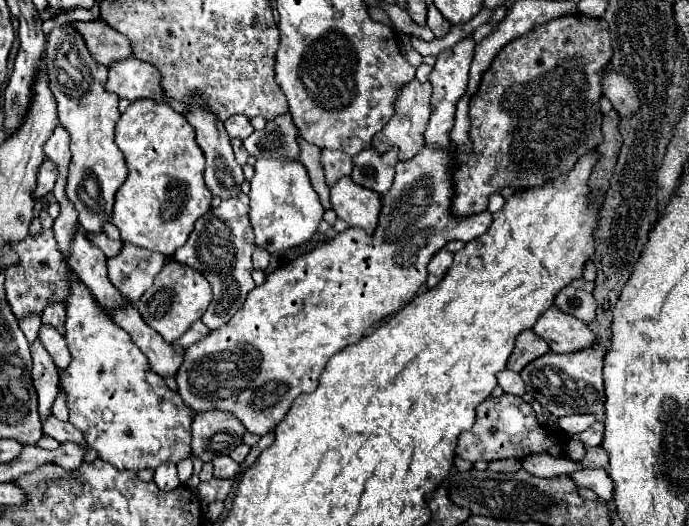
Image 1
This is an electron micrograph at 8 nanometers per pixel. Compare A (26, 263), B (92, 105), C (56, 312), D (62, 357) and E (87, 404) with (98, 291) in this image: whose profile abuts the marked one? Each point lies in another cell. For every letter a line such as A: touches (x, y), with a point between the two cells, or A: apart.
A: touches (69, 266)
B: touches (83, 229)
C: apart
D: apart
E: touches (89, 291)

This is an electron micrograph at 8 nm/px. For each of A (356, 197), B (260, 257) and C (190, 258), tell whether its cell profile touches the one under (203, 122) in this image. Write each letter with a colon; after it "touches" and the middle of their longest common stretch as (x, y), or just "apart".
A: apart
B: apart
C: touches (232, 197)

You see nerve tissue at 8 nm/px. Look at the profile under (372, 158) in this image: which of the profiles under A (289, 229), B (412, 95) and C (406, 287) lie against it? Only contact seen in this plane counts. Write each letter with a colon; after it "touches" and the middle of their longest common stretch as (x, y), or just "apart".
A: apart
B: touches (386, 149)
C: touches (393, 178)

